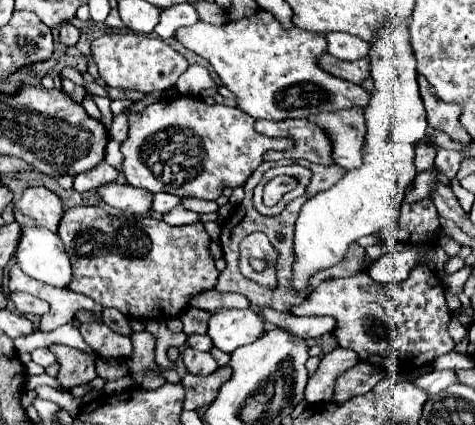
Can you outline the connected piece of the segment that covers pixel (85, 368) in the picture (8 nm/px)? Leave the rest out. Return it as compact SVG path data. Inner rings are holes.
M51 344L49 348L53 350L53 354L59 362L57 380L65 388L87 384L97 376L95 374L95 362L91 360L91 356L83 354L81 350L69 348L69 346L63 346L63 344Z

